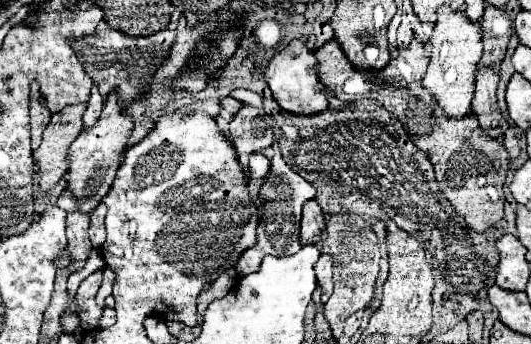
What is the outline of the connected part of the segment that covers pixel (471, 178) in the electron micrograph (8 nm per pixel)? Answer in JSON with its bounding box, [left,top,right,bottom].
[315,38,509,232]

